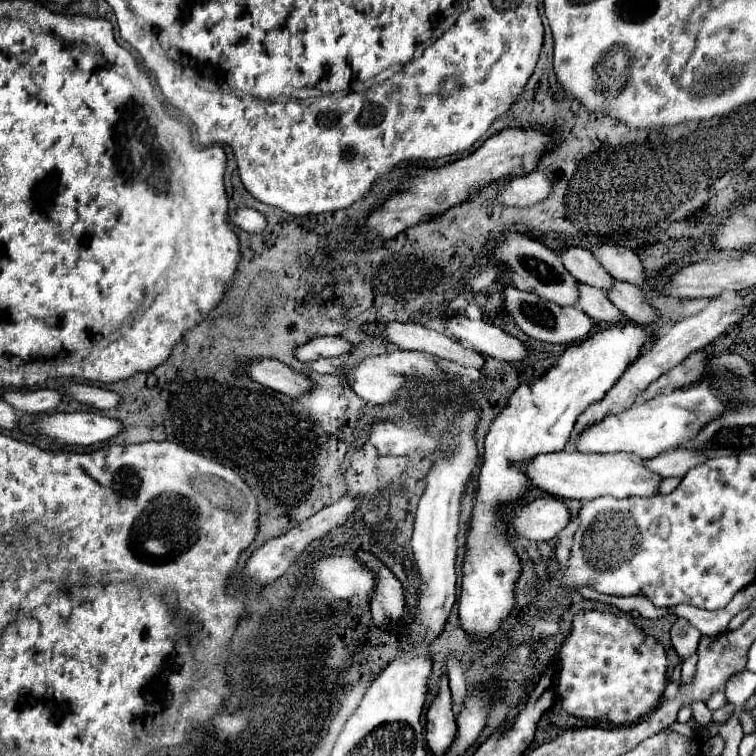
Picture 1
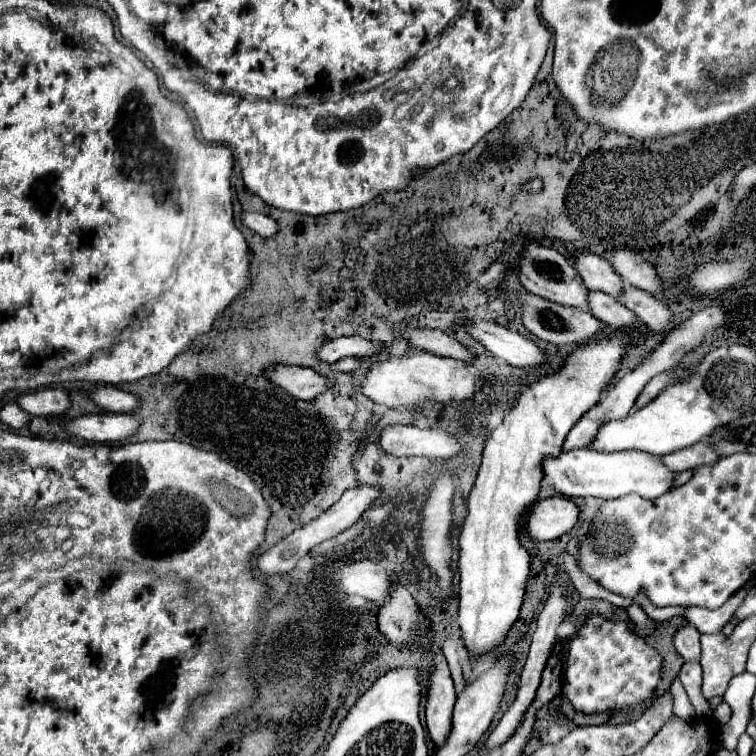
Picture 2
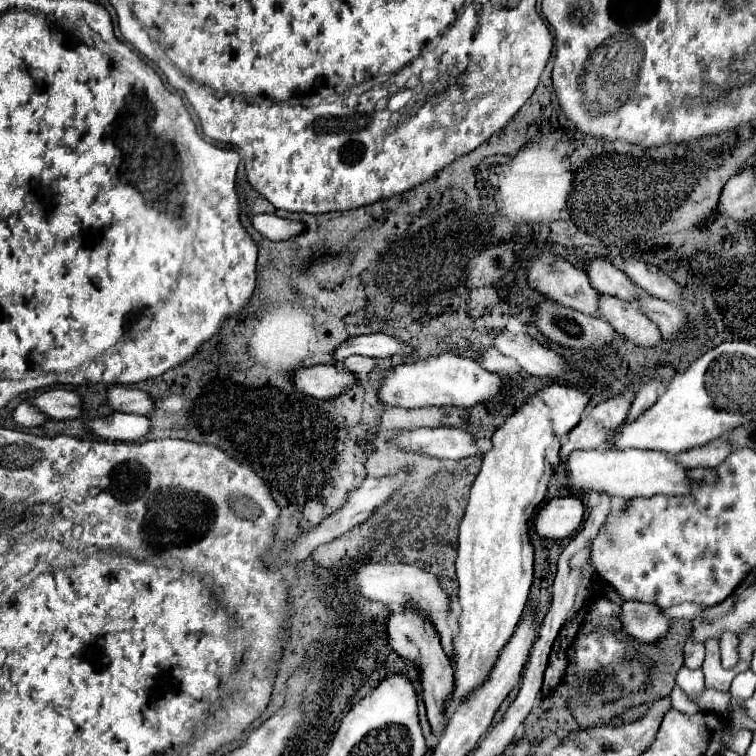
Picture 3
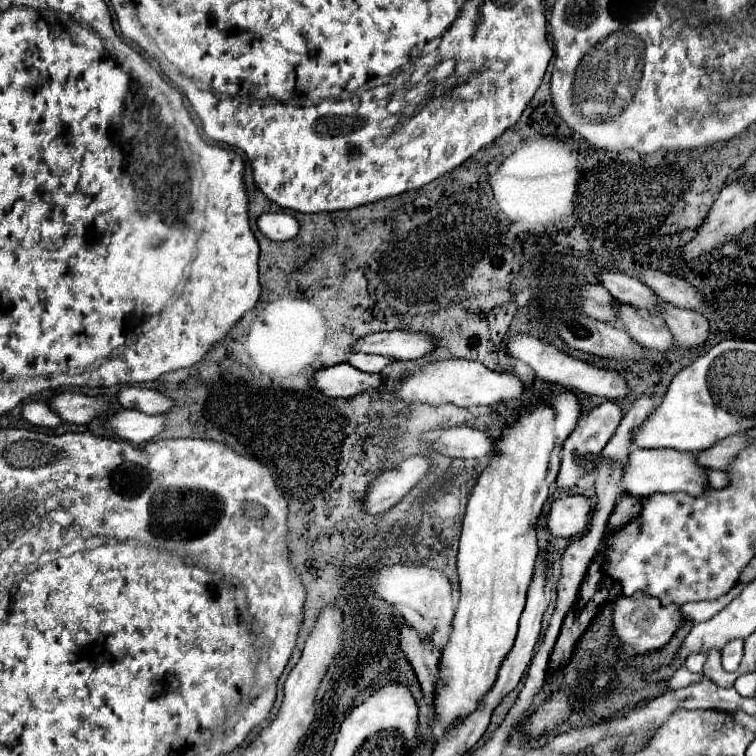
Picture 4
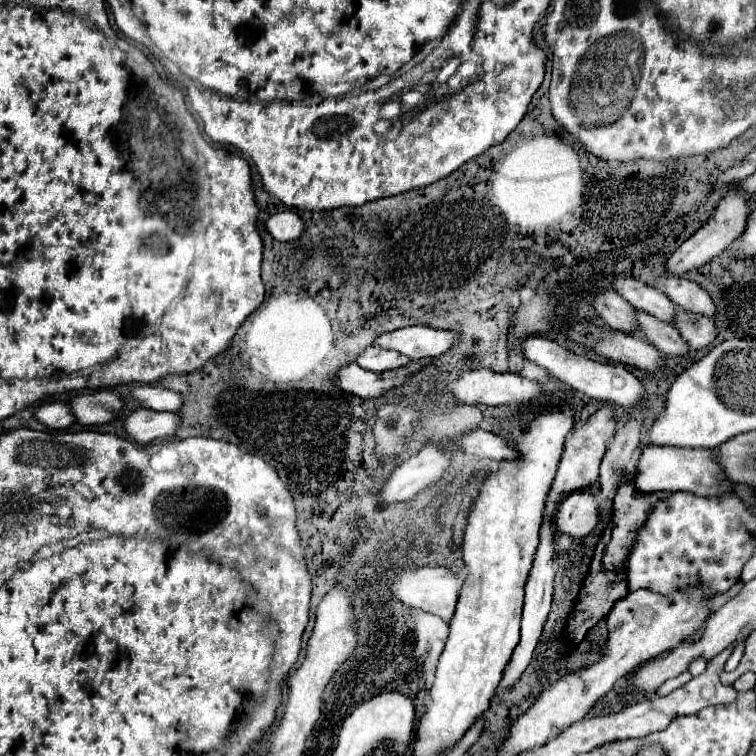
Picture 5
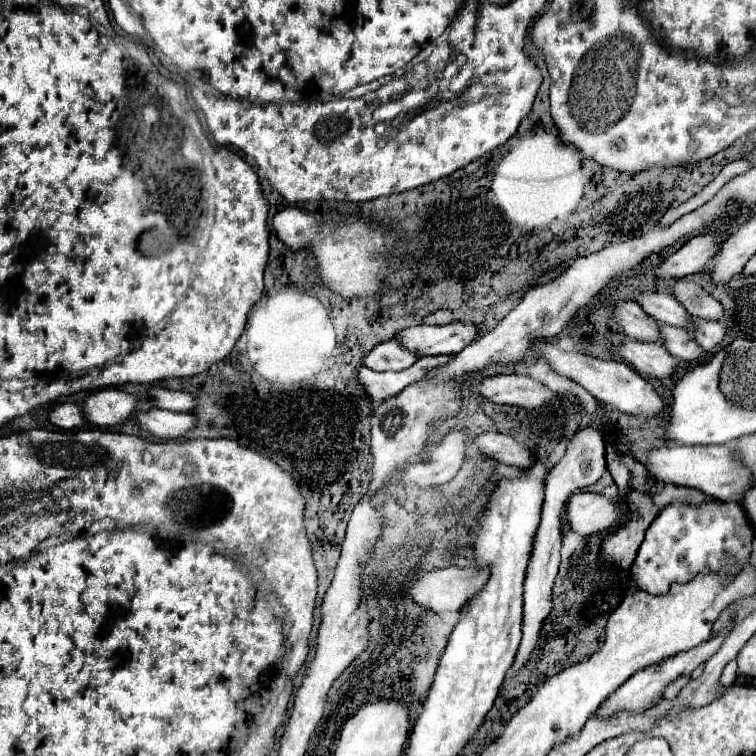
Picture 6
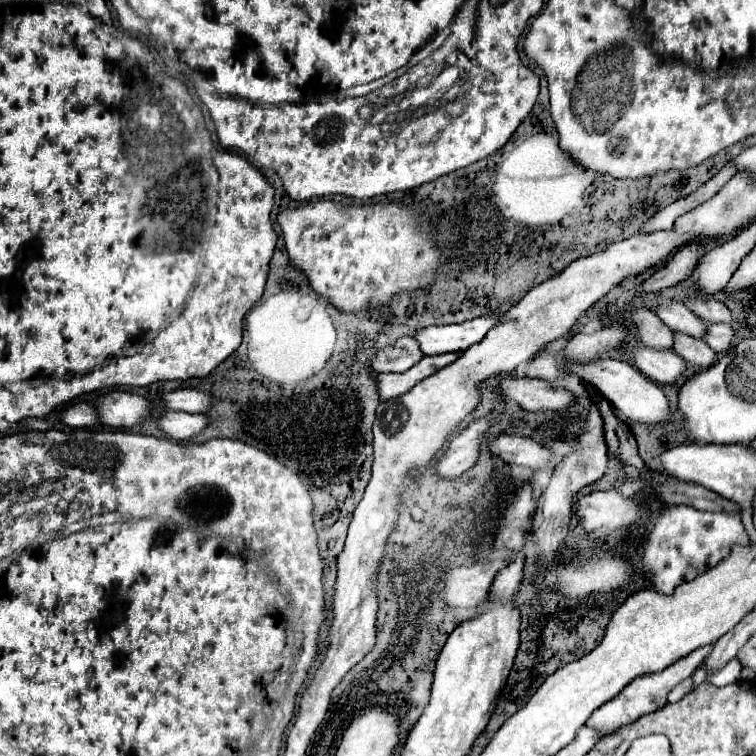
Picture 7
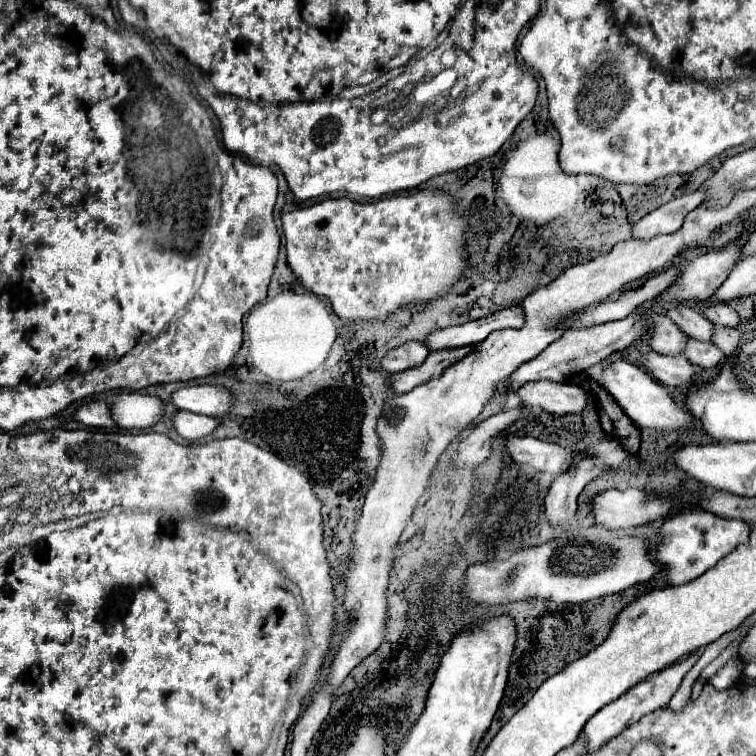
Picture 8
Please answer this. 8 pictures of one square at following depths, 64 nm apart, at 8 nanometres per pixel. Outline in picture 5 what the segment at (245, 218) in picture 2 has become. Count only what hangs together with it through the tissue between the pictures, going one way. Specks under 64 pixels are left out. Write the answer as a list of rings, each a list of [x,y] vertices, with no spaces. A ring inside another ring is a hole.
[[[284,210],[284,212],[272,214],[264,222],[264,228],[272,234],[274,240],[290,242],[290,240],[296,240],[304,232],[304,222],[302,222],[302,218],[296,212]]]

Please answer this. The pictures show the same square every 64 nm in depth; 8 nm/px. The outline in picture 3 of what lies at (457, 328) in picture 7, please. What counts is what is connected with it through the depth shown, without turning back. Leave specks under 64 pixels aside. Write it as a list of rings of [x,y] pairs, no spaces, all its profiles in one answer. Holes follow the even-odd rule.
[[[368,334],[368,336],[348,338],[346,342],[342,342],[332,352],[332,356],[334,356],[336,362],[342,362],[344,358],[348,358],[352,354],[372,356],[372,358],[386,358],[386,356],[408,354],[408,352],[410,352],[410,348],[406,348],[402,340],[390,338],[390,336],[382,336],[382,334]]]

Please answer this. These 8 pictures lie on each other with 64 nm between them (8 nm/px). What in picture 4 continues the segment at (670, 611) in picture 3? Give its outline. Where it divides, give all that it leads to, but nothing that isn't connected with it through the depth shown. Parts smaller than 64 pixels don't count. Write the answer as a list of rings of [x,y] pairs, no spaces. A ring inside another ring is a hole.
[[[738,582],[728,594],[720,596],[718,600],[710,600],[710,602],[688,602],[688,604],[682,604],[680,612],[684,614],[684,618],[692,618],[694,622],[700,622],[700,620],[708,620],[712,618],[716,612],[720,612],[728,602],[732,602],[736,596],[739,596],[742,590],[744,590],[746,584],[744,582]]]

